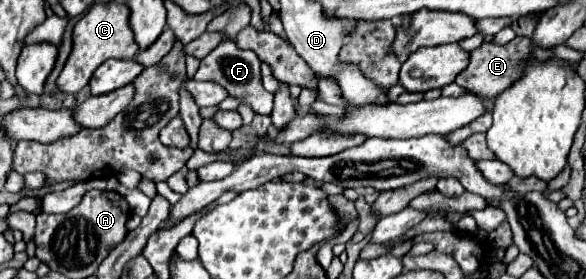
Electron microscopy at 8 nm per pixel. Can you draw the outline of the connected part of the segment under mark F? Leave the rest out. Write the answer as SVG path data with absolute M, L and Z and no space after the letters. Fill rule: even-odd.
M234 40L220 42L206 58L202 58L198 72L194 74L194 80L218 82L230 92L230 96L242 96L244 102L250 104L254 112L258 112L258 114L270 114L272 112L274 94L270 94L262 88L260 60L256 58L256 54L252 54L252 50L242 50Z

